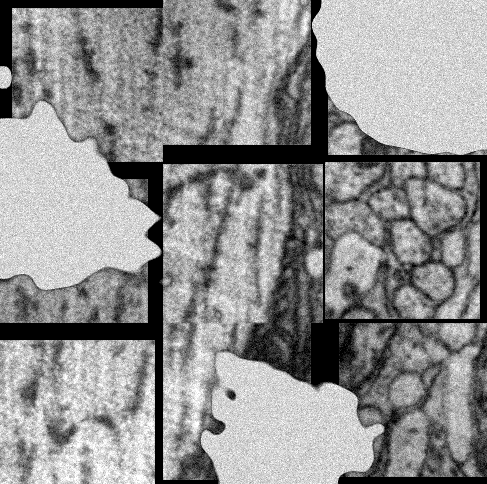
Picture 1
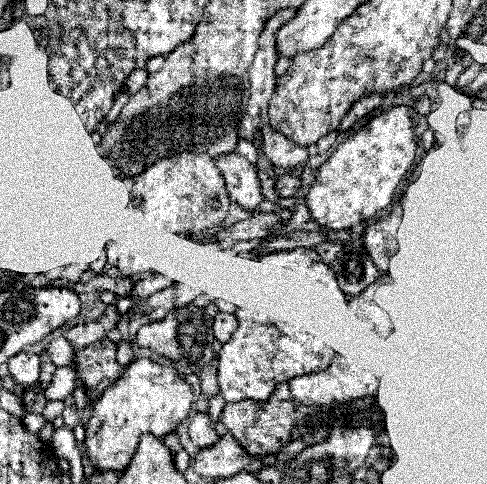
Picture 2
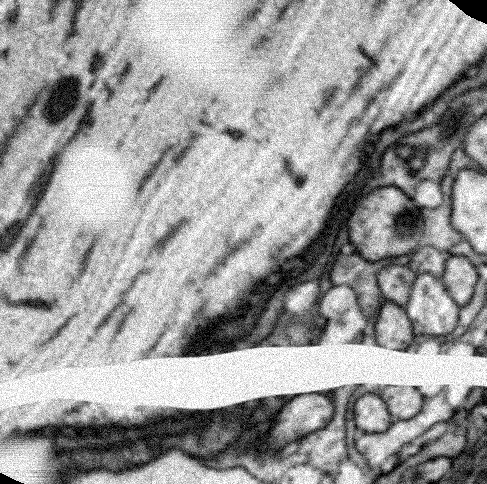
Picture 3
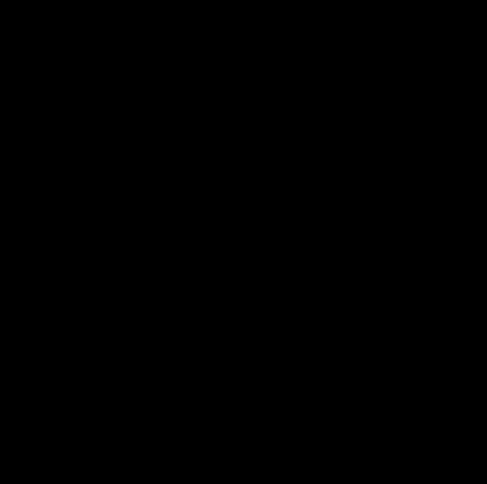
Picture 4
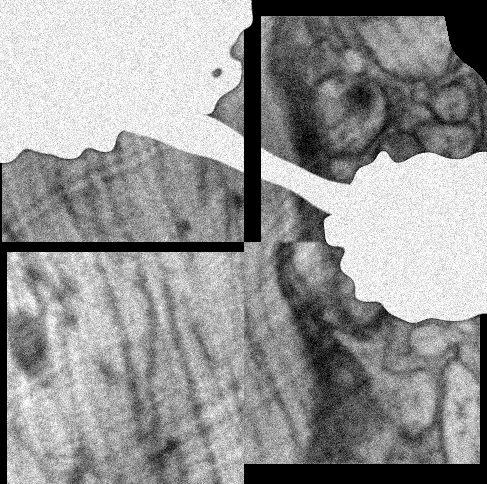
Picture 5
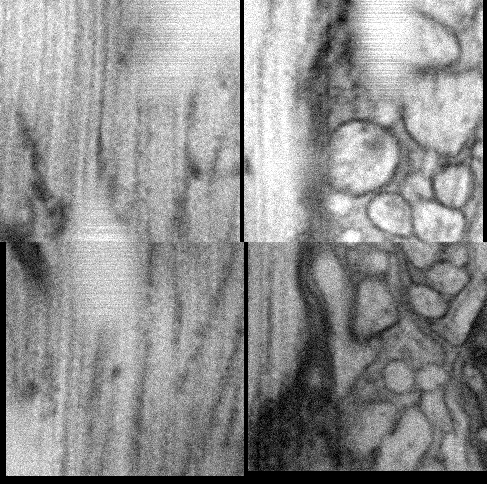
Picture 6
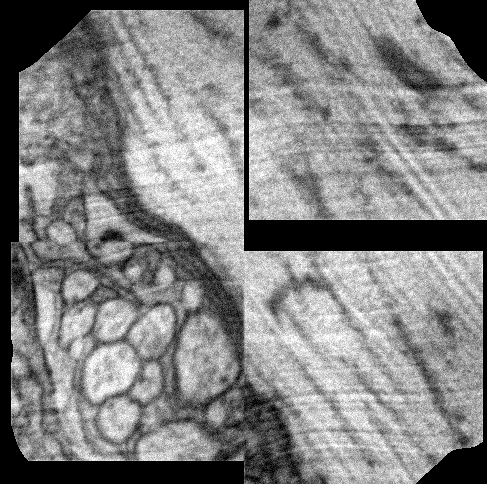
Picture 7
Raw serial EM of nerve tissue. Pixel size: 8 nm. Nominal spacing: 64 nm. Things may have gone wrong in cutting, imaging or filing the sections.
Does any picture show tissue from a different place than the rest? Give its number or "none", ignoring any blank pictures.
2

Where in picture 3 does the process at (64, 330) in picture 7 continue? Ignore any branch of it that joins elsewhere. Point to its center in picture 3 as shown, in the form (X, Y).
(404, 403)

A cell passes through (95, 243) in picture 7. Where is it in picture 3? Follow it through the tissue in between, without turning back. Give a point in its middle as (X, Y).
(310, 413)

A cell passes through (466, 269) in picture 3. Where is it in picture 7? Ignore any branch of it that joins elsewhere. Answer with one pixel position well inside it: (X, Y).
(115, 419)

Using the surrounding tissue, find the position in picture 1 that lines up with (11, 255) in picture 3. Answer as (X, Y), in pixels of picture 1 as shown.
(41, 395)

